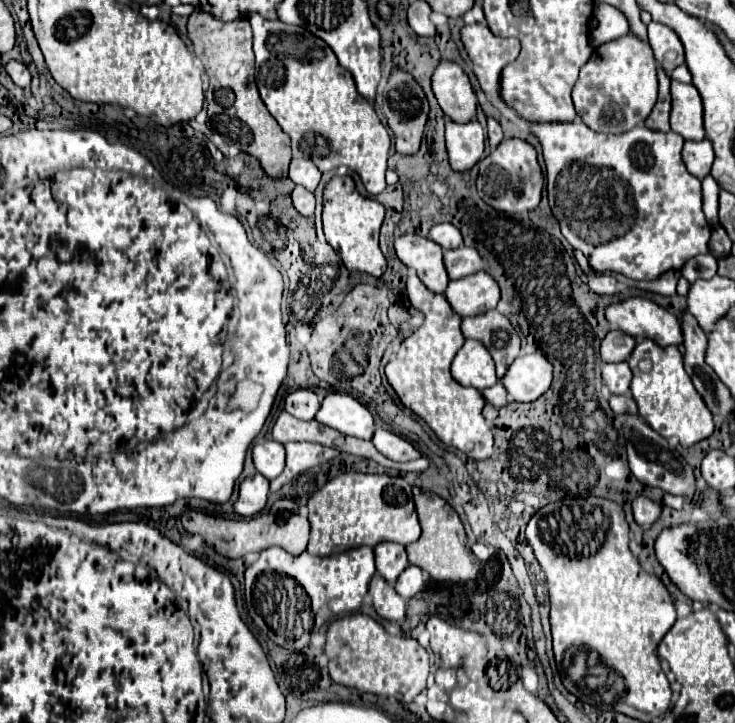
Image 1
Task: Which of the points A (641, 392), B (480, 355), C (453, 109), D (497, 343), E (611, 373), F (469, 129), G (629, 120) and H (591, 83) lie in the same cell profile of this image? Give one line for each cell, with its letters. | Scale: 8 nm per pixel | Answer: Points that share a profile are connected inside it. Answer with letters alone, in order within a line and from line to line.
A
B
C
D
E
F
G H

